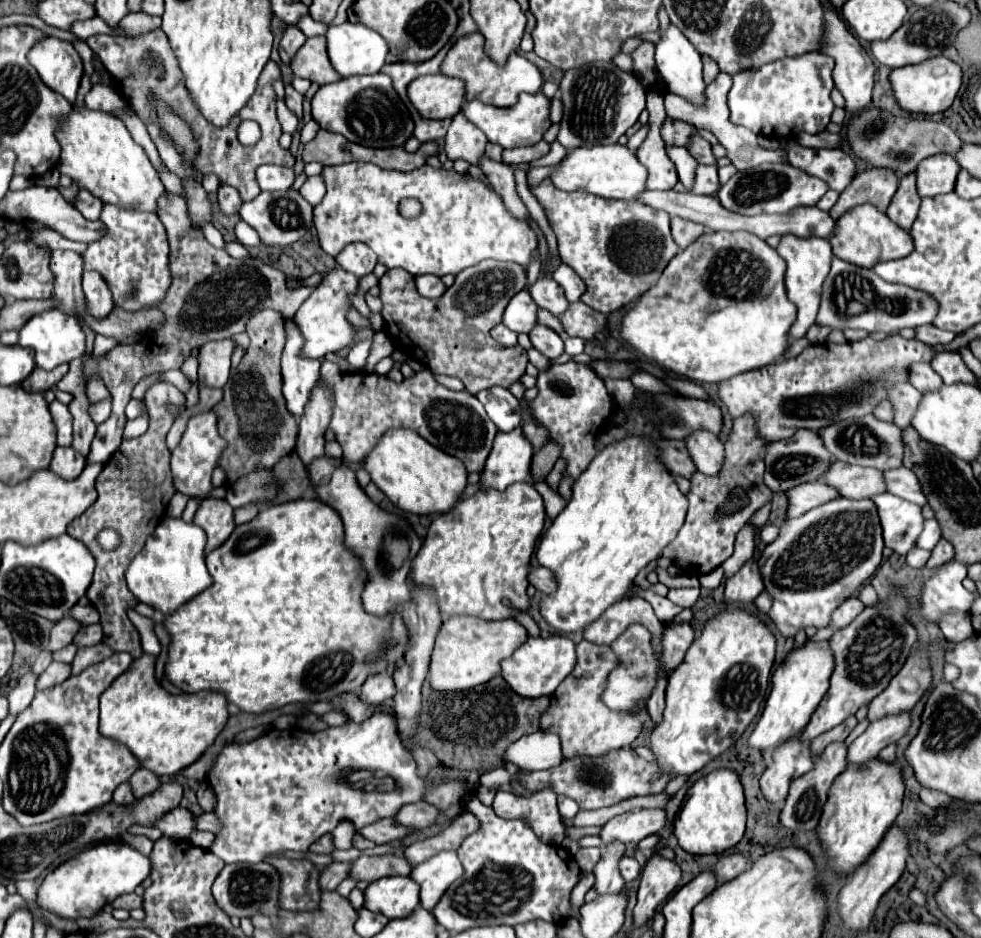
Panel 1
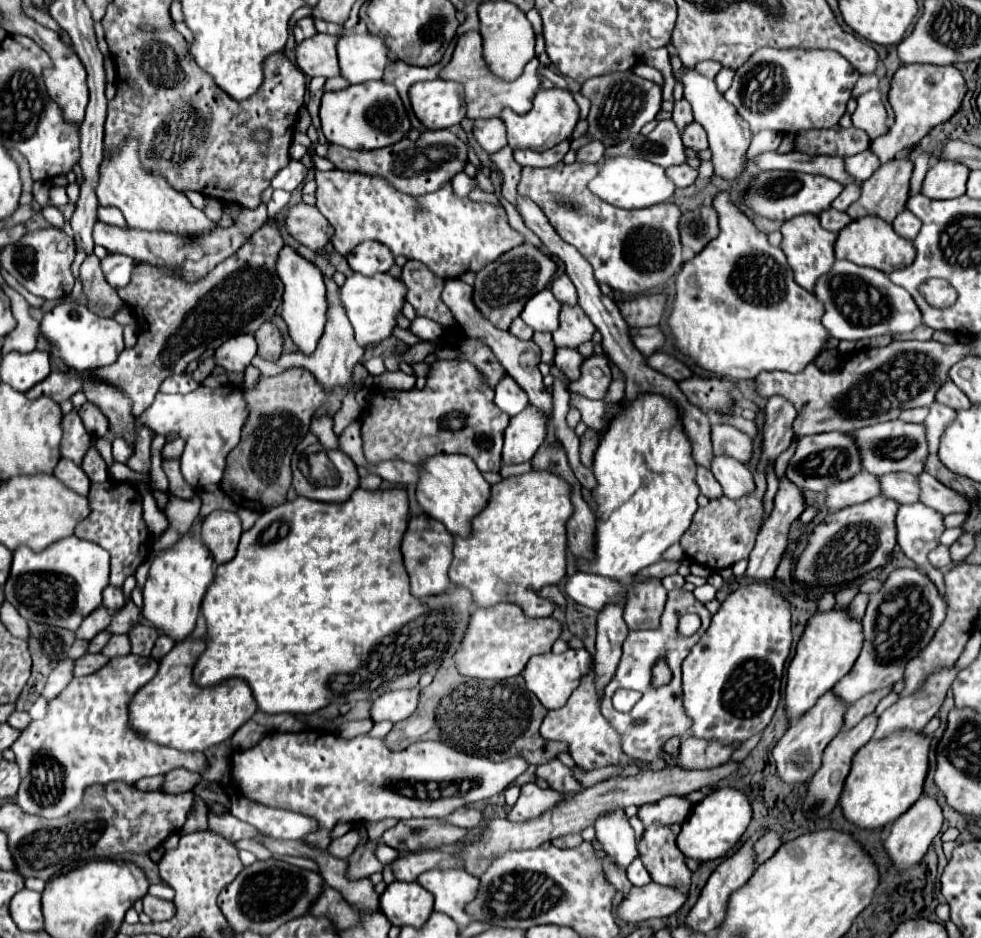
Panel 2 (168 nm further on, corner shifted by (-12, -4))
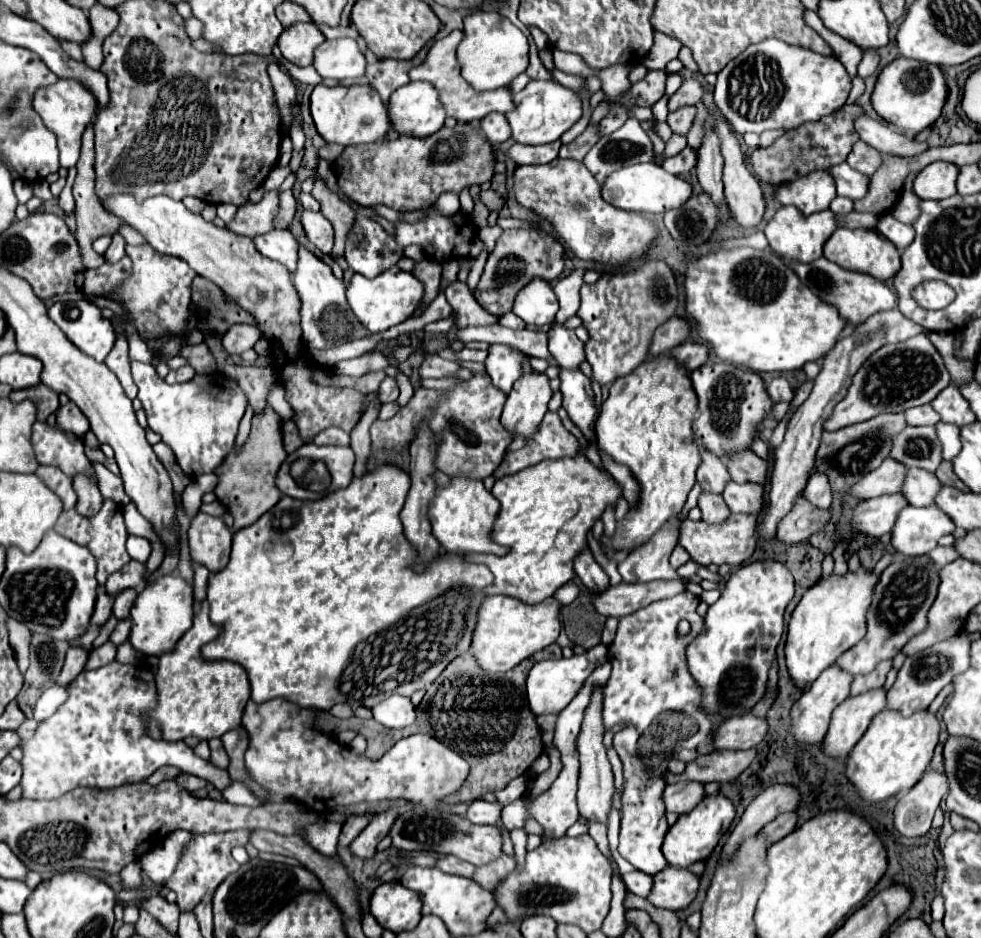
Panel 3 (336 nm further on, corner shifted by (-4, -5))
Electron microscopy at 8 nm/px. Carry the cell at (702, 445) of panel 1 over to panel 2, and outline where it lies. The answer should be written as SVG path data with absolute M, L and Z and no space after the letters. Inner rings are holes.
M715 457L711 471L721 483L725 497L729 499L741 499L747 493L755 491L753 473L747 469L747 465L735 461L733 457Z

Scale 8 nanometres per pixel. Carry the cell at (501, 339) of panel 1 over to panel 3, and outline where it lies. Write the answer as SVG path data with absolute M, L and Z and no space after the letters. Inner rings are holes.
M509 312L509 314L505 314L505 316L501 316L499 318L499 324L501 326L505 326L505 328L511 328L511 330L523 330L527 324L519 318L519 316L515 316L513 312Z

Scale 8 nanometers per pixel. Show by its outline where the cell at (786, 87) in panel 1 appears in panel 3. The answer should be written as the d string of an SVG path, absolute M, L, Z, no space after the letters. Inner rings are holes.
M765 38L763 42L751 44L743 54L731 60L717 74L715 104L739 134L745 132L761 134L771 128L791 130L795 126L801 126L803 122L817 122L819 118L833 114L845 104L849 90L851 90L851 78L835 56L815 54L813 50L791 46L777 38Z

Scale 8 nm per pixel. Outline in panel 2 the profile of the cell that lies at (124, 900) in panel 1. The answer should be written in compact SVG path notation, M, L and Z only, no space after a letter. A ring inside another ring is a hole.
M145 895L143 897L143 913L147 913L151 917L151 921L165 921L175 915L175 903L153 897L153 895Z

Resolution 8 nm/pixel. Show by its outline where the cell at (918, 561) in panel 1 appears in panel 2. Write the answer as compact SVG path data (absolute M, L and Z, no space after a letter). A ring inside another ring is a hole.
M939 545L935 551L929 553L929 561L937 567L937 569L943 569L943 567L949 567L953 561L951 561L951 555L949 555L949 547L943 547Z

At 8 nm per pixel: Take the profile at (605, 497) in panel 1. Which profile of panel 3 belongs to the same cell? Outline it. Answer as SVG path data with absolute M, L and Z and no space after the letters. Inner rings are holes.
M665 354L653 362L643 362L631 374L617 378L609 390L609 398L601 406L601 414L595 422L597 448L601 454L609 456L613 462L623 464L631 470L633 478L639 484L639 498L629 506L629 512L623 520L617 520L617 528L611 536L603 534L601 542L613 552L631 552L651 540L651 536L661 530L671 516L677 516L685 502L687 494L695 484L695 470L699 466L699 446L693 442L691 424L697 418L697 398L689 380L689 372L677 368L677 364Z

